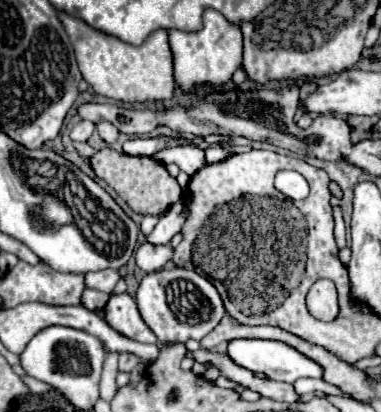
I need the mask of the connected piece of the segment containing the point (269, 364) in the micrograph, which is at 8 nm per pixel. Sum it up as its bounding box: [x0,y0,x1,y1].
[228,340,324,384]

